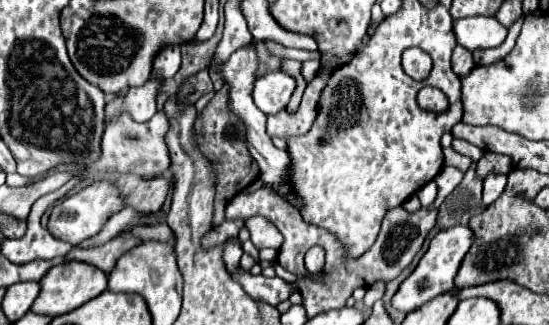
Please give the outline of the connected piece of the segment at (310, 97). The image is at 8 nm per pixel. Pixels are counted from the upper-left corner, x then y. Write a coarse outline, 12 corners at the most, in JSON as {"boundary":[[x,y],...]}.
{"boundary":[[327,76],[305,88],[297,114],[269,116],[267,134],[289,138],[307,134],[319,110]]}

